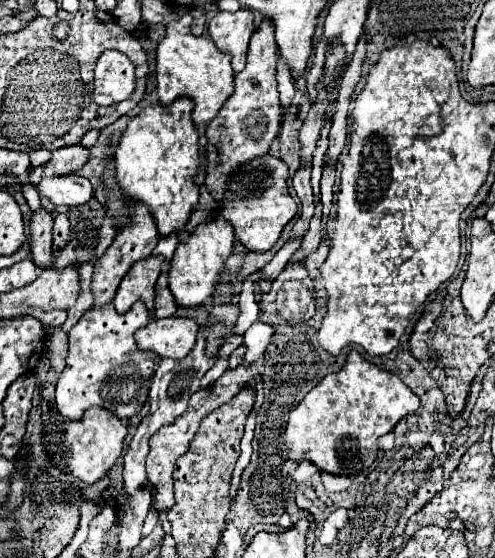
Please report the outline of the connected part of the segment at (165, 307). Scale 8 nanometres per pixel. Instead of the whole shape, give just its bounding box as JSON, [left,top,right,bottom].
[155,272,177,318]

